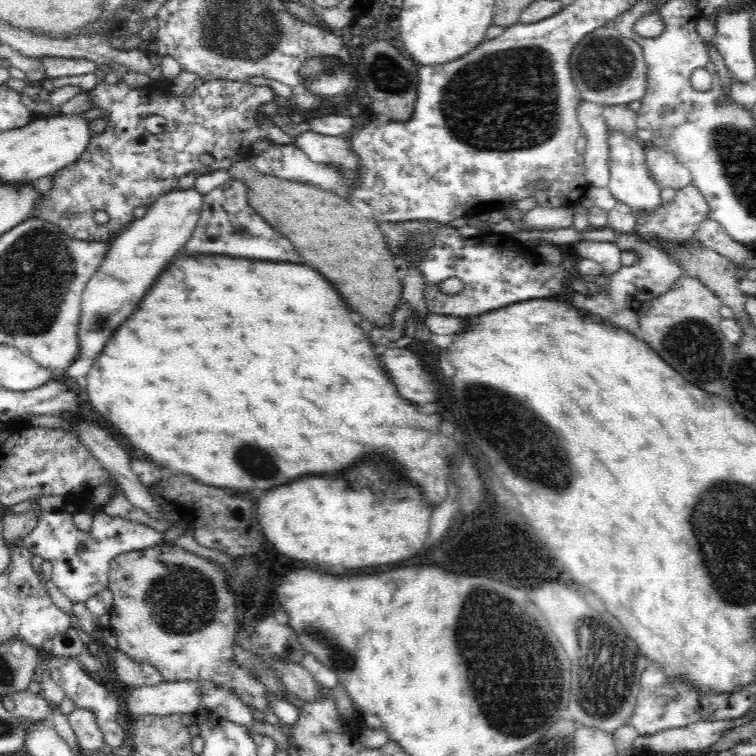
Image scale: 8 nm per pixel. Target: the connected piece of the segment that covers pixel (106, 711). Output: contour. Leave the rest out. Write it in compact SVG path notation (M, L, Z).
M51 656L51 667L49 669L49 677L54 684L58 684L64 691L65 697L72 701L75 708L81 708L92 713L95 718L97 727L102 732L104 743L107 747L107 752L116 752L116 749L126 741L126 736L122 732L122 727L117 720L120 720L120 714L124 712L123 697L120 697L112 691L108 691L103 683L94 681L78 662L78 659L68 658L62 660Z

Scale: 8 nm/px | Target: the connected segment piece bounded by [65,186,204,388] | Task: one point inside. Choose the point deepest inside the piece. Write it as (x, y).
(134, 257)

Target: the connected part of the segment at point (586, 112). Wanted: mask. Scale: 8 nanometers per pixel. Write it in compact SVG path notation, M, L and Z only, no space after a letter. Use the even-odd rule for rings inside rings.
M580 98L576 107L576 120L585 139L583 171L590 186L606 187L609 181L607 165L607 127L602 107Z

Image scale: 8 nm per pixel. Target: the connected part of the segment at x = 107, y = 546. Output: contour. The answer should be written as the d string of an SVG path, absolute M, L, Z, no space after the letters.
M29 503L29 510L37 516L37 525L30 532L29 536L23 539L23 547L28 550L32 556L38 556L52 565L51 582L58 586L73 604L84 602L91 596L97 595L99 592L107 588L109 579L109 562L115 556L126 554L132 551L144 550L149 546L158 544L164 536L156 533L149 526L122 520L121 518L111 518L105 514L100 508L93 510L95 517L93 518L92 529L89 533L81 532L74 527L72 523L72 514L64 511L46 512L40 507L40 503Z

